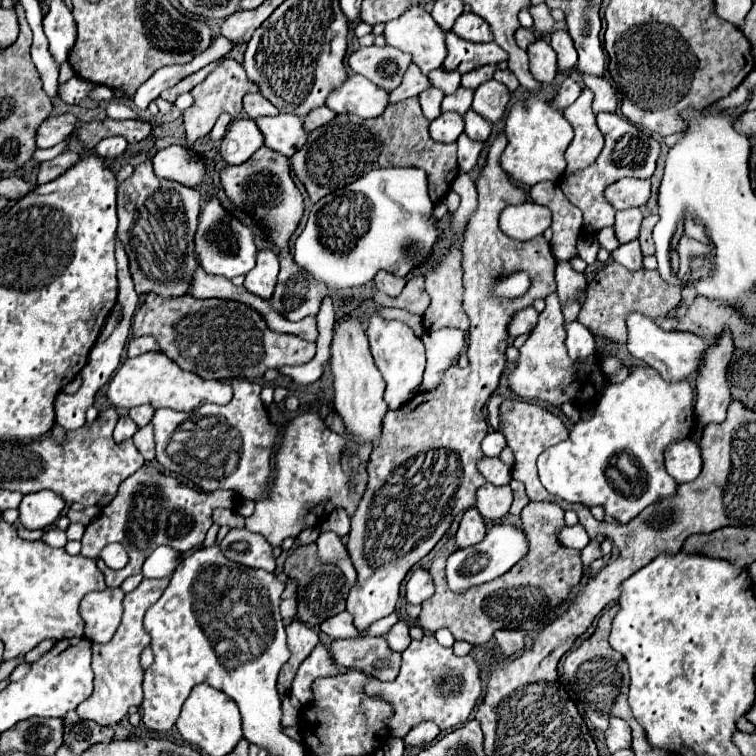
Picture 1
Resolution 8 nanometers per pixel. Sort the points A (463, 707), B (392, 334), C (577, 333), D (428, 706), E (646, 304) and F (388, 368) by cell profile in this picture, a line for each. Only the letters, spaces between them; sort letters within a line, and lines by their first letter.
A D
B F
C
E

